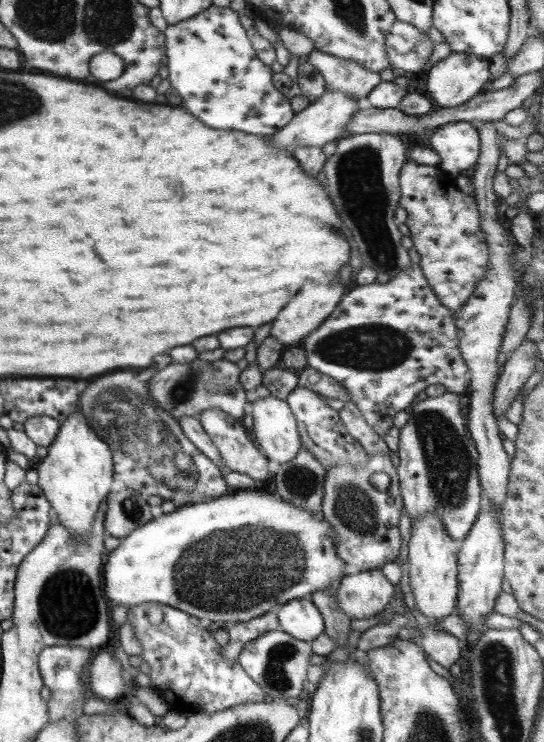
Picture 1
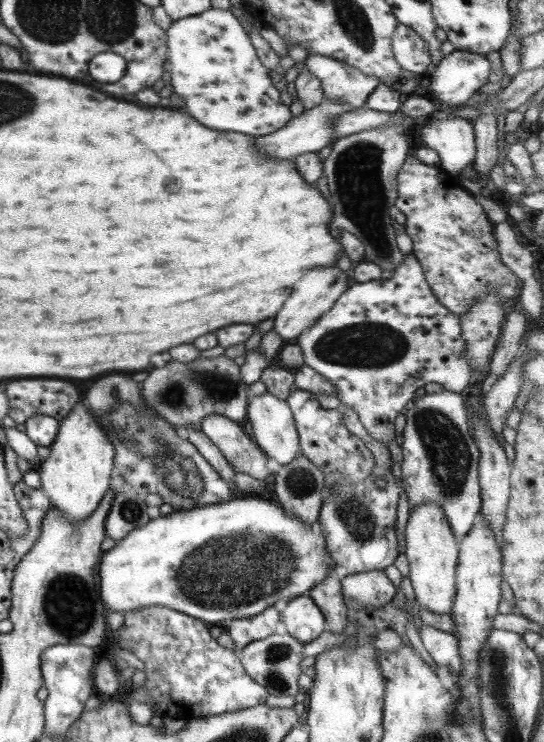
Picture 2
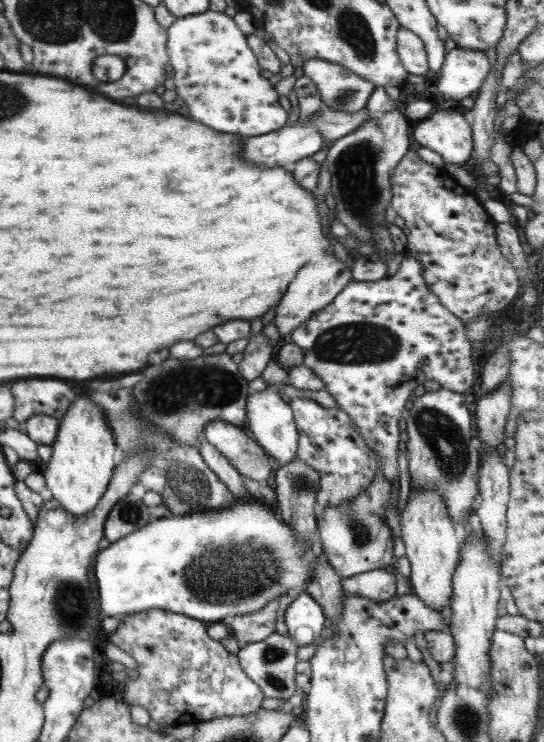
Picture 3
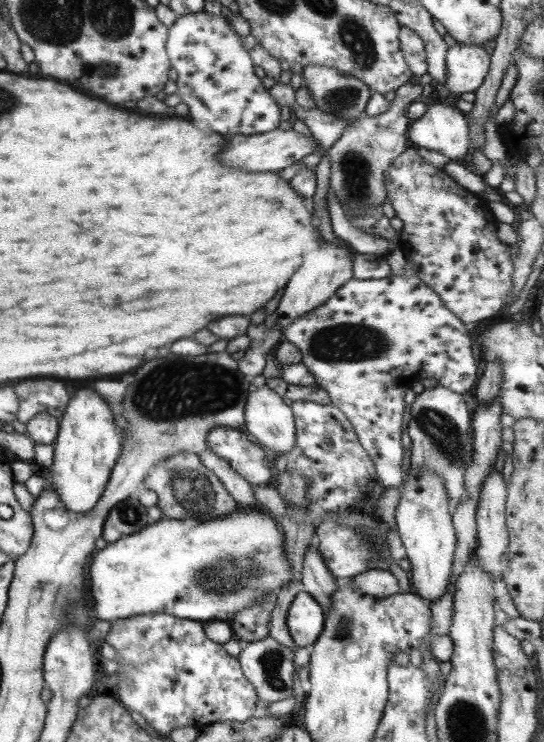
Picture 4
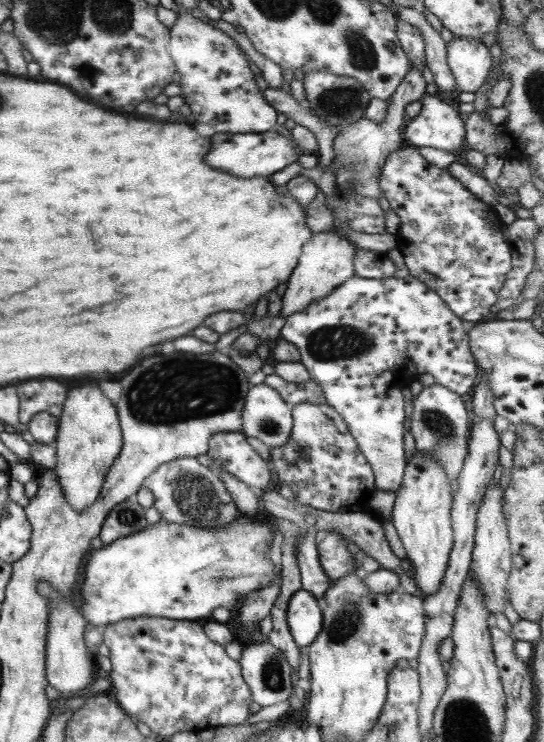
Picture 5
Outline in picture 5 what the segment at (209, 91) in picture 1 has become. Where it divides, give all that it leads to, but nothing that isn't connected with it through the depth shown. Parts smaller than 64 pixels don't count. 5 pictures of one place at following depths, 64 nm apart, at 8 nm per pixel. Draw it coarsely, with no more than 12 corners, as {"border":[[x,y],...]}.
{"border":[[190,12],[169,29],[179,85],[216,133],[277,127],[234,39]]}

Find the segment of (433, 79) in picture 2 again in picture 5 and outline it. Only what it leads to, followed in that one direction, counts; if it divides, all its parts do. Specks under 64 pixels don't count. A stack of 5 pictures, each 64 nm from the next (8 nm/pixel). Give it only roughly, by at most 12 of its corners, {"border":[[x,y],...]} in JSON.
{"border":[[454,37],[447,62],[458,92],[476,93],[492,68],[481,39]]}

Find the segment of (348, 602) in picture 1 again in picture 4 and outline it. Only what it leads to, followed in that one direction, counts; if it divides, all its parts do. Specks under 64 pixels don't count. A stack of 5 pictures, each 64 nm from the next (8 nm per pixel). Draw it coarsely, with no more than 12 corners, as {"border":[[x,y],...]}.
{"border":[[366,570],[351,579],[354,588],[376,598],[397,596],[396,576]]}

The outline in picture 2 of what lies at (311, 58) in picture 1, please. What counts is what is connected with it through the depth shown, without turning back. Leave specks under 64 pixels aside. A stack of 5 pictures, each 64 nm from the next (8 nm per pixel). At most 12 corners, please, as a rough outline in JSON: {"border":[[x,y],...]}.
{"border":[[321,54],[305,66],[324,97],[360,109],[381,84]]}

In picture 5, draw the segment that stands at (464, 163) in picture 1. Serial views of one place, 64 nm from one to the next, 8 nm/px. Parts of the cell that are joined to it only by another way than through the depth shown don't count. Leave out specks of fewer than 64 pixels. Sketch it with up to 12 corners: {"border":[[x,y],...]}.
{"border":[[427,94],[407,122],[414,147],[455,152],[466,141],[461,113]]}

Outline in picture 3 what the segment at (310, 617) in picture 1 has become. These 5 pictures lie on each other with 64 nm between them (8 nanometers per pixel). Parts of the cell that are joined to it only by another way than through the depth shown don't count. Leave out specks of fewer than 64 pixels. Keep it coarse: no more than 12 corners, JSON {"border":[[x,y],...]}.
{"border":[[307,593],[284,616],[298,647],[319,643],[329,625]]}

